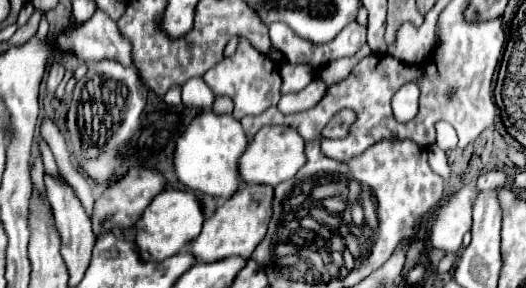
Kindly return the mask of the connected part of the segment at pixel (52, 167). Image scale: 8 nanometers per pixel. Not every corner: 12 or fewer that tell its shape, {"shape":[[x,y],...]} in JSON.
{"shape":[[37,139],[45,172],[60,179],[58,167],[49,145]]}

